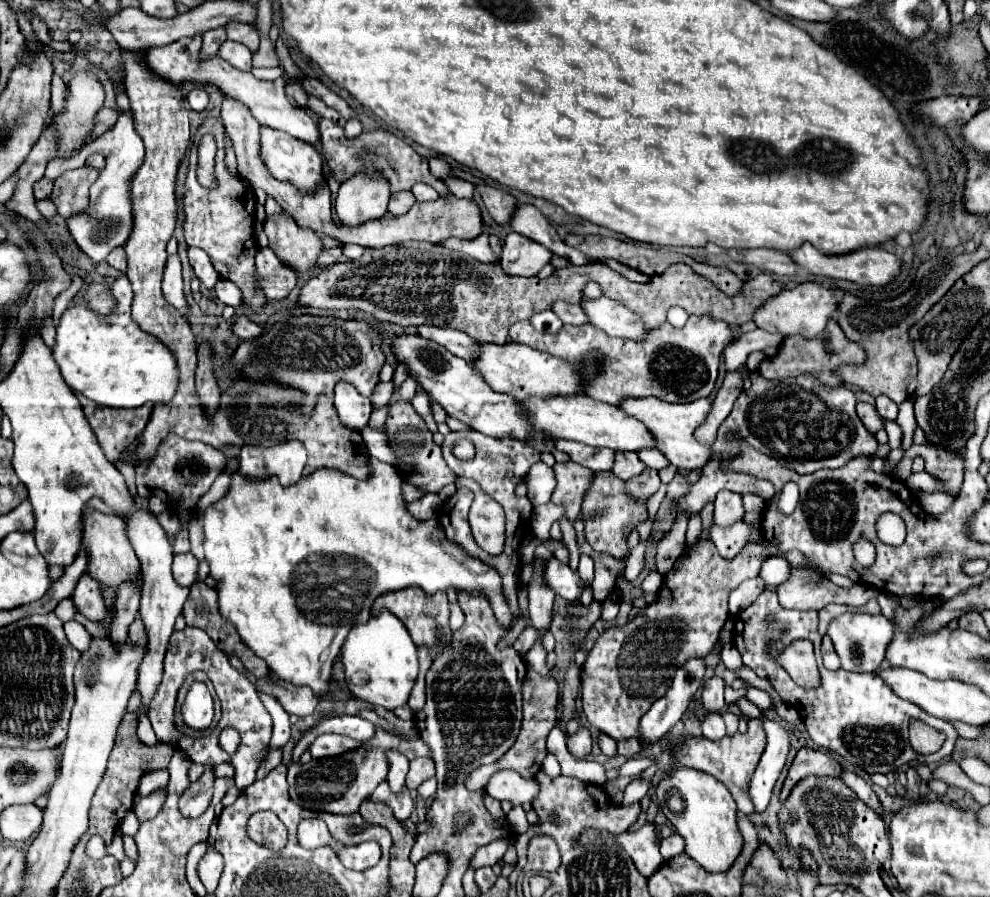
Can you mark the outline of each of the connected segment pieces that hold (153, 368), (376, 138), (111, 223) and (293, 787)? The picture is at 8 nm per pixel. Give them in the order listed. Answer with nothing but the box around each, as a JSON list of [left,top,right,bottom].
[[53,276,177,408],[319,118,451,196],[44,110,143,262],[287,742,389,814]]

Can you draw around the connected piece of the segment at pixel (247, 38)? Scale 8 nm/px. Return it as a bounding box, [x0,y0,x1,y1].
[225,22,257,50]

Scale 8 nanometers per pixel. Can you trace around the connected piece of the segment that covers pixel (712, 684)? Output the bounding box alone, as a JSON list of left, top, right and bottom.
[701,676,725,714]

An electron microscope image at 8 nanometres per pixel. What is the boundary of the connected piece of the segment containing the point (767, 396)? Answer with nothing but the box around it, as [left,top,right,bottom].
[721,372,877,474]

